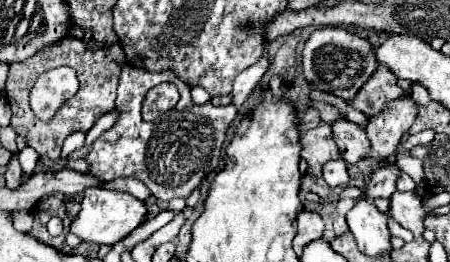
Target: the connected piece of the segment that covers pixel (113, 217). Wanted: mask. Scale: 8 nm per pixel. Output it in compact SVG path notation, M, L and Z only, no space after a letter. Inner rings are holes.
M87 188L87 194L81 202L81 212L71 222L69 232L79 236L83 242L95 242L95 244L115 244L127 234L131 234L143 220L145 220L145 204L137 198L133 198L127 192L117 190L105 190L105 188Z

